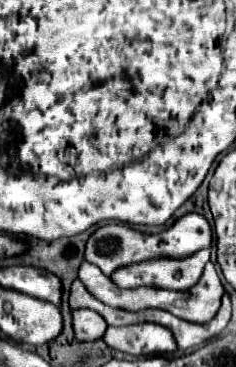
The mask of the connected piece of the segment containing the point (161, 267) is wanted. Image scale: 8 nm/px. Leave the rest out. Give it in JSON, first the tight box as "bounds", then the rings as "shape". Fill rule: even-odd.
{"bounds":[111,249,211,291],"shape":[[[201,249],[199,253],[185,259],[167,259],[159,257],[155,261],[141,261],[139,265],[127,265],[117,269],[111,275],[111,281],[121,289],[135,287],[159,287],[169,291],[187,291],[191,289],[209,261],[211,249]]]}

